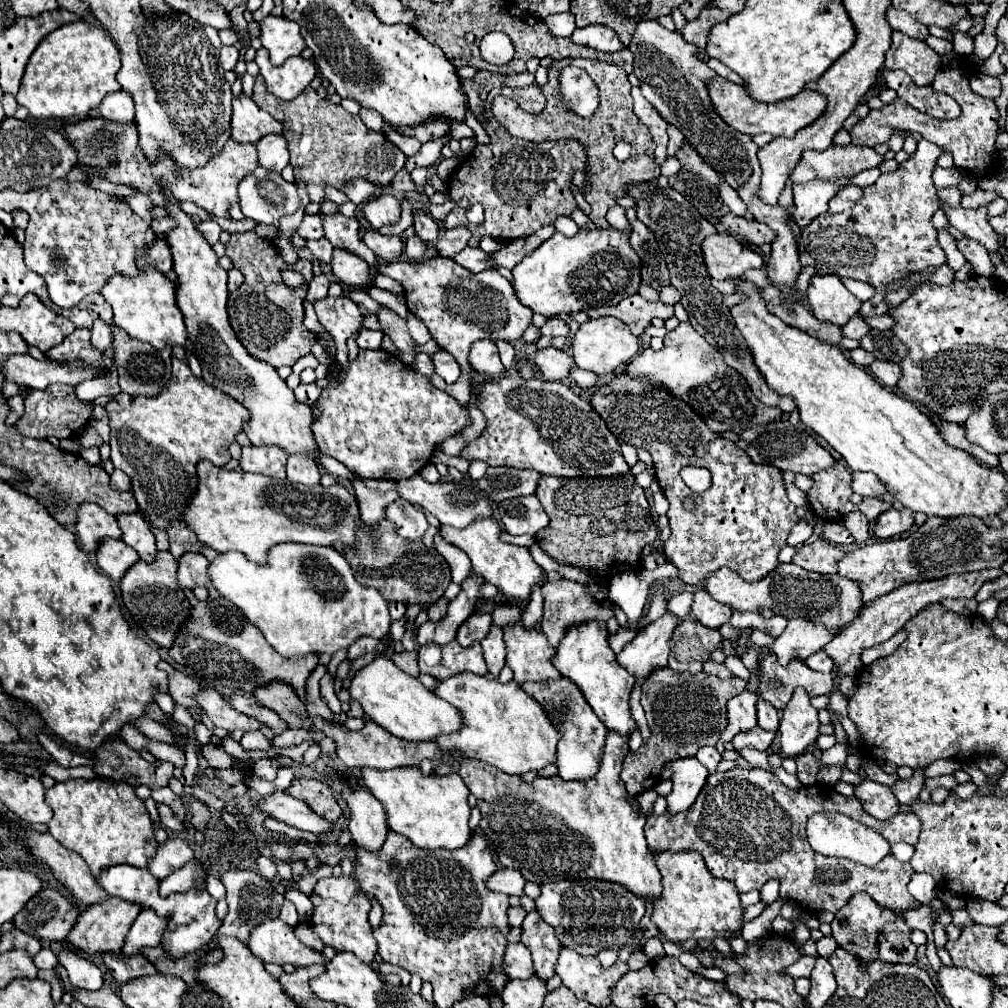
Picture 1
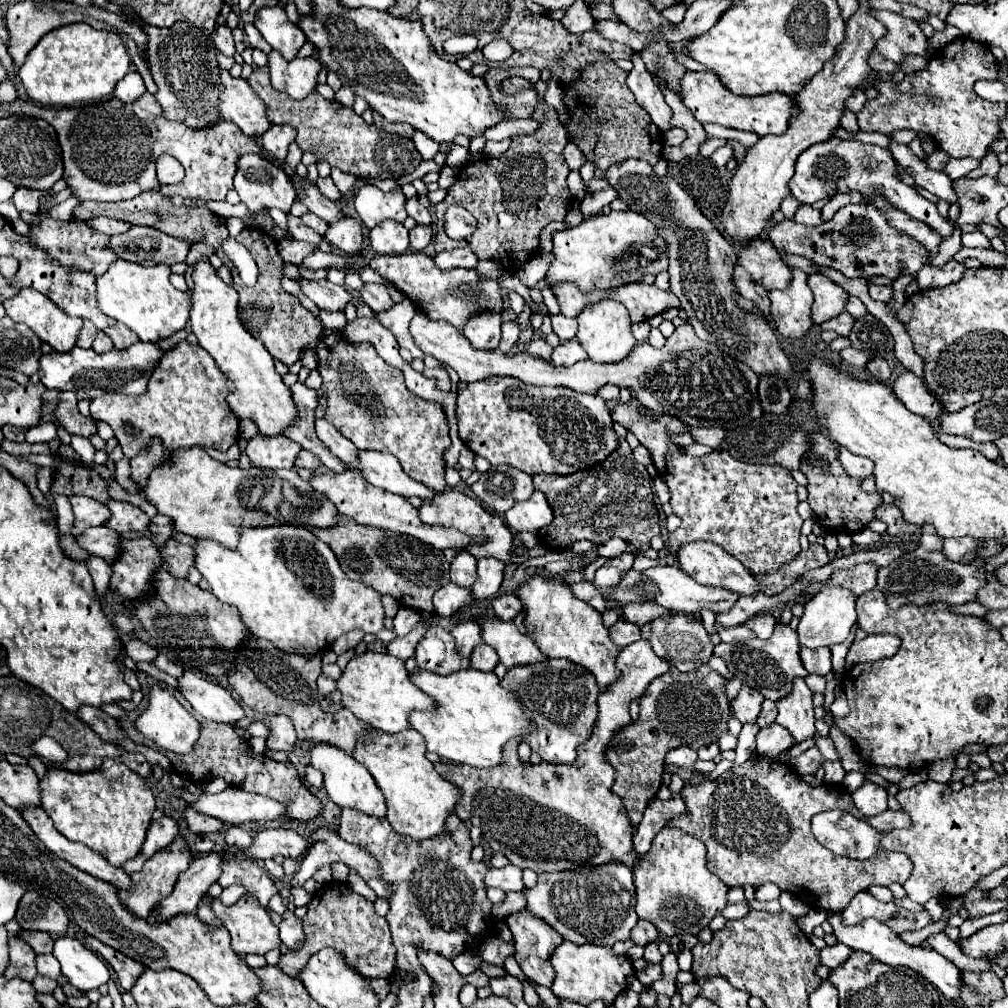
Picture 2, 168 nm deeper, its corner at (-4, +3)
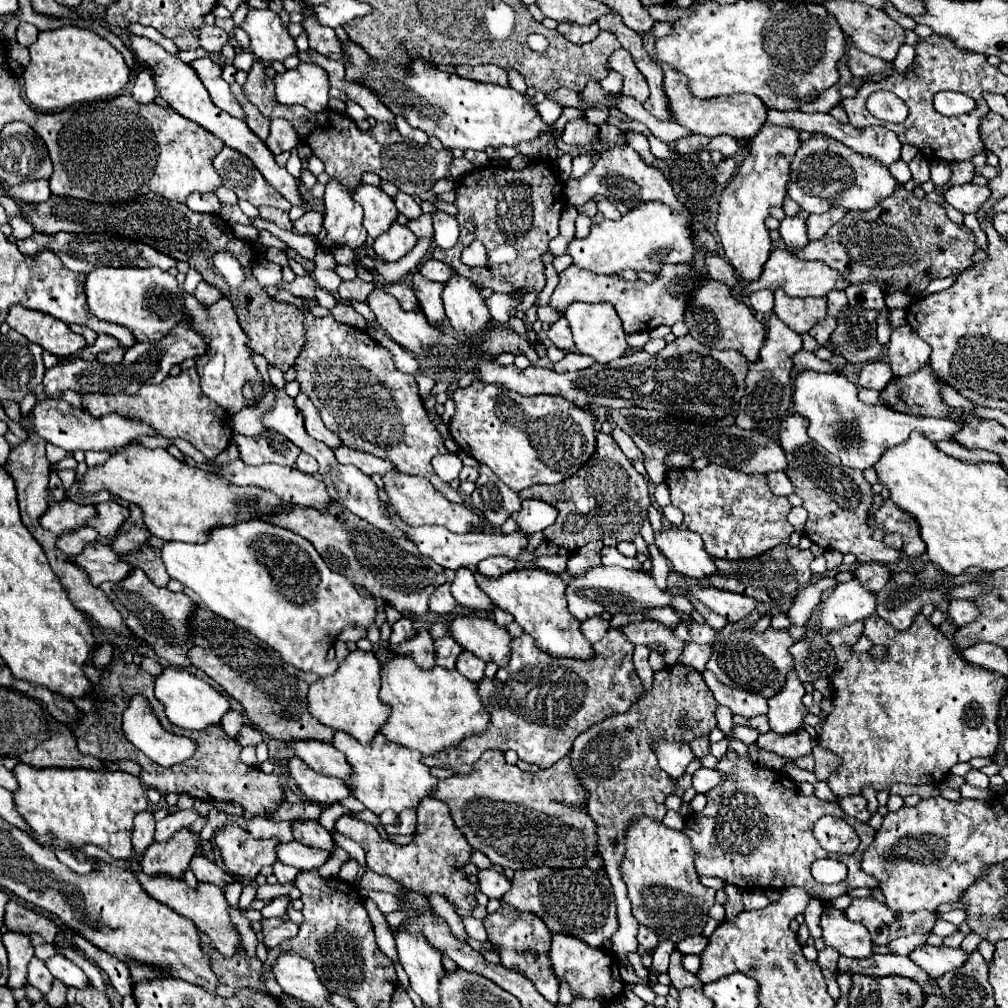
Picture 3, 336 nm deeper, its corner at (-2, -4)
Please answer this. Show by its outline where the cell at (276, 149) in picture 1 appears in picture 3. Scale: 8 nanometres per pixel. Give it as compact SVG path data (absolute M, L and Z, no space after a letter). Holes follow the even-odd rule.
M274 119L270 125L270 137L266 141L266 147L278 155L284 151L290 151L292 147L296 147L300 141L300 137L296 135L294 127L286 121L286 119Z

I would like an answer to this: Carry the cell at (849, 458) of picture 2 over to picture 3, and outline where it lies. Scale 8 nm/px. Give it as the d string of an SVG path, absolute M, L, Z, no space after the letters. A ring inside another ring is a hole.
M812 369L800 371L794 381L794 407L796 411L808 419L808 435L822 445L828 453L842 459L842 465L854 469L874 467L882 453L898 443L908 441L910 433L916 431L924 435L928 441L944 441L952 439L952 433L958 425L950 419L922 419L910 417L904 413L890 411L884 405L868 405L858 399L858 389L850 383L842 373L818 373Z

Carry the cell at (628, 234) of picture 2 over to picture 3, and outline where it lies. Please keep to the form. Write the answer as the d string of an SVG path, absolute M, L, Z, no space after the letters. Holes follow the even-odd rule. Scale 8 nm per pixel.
M660 201L644 203L624 215L620 221L604 219L602 223L592 225L590 235L586 239L574 239L568 245L568 253L574 259L574 265L582 269L612 275L620 273L622 269L634 271L650 271L658 273L664 263L688 263L696 255L696 243L692 241L692 223L698 221L706 225L710 221L710 213L704 211L674 211Z

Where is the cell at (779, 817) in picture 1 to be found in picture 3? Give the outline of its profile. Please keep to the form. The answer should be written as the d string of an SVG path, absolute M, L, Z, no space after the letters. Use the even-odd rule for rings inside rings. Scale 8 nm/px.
M727 751L716 766L716 770L732 770L728 779L706 793L706 807L700 817L694 817L684 833L692 841L692 849L698 853L698 873L708 877L718 877L740 889L784 889L784 887L804 887L810 897L818 897L822 903L844 895L854 887L876 889L876 879L868 877L860 869L862 851L874 841L876 831L842 813L840 805L834 801L822 801L814 795L802 795L794 781L780 773L764 769L752 761L746 761L734 751ZM832 815L848 821L860 831L860 847L848 857L838 857L848 867L848 877L836 885L820 885L810 875L810 865L816 859L832 857L816 843L812 835L812 825L816 819Z

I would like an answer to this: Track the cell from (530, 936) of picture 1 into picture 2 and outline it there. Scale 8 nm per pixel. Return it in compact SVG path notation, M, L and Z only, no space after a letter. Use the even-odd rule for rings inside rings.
M528 910L510 914L506 918L506 924L514 934L514 958L524 974L536 984L550 988L554 980L550 956L564 938L546 920L530 914Z

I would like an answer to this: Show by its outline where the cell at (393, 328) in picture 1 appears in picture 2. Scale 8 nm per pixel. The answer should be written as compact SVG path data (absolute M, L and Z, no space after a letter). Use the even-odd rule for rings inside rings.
M364 284L360 296L374 312L386 312L394 306L394 302L388 294L388 288L382 284Z

